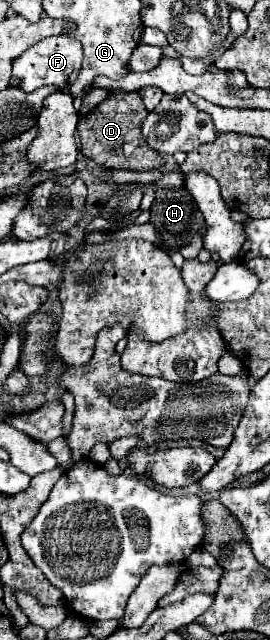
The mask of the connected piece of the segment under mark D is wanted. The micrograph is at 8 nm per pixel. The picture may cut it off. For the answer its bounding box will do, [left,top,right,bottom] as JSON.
[79,92,163,170]

